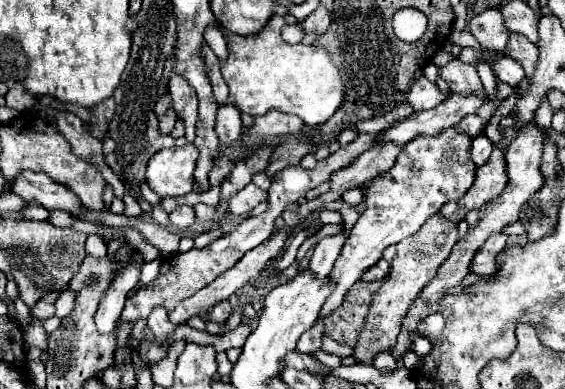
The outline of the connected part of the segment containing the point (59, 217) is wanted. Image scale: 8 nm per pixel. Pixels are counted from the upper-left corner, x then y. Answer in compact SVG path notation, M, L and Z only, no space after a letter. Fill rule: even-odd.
M55 210L50 212L49 221L56 227L71 228L76 222L71 214L63 210Z

